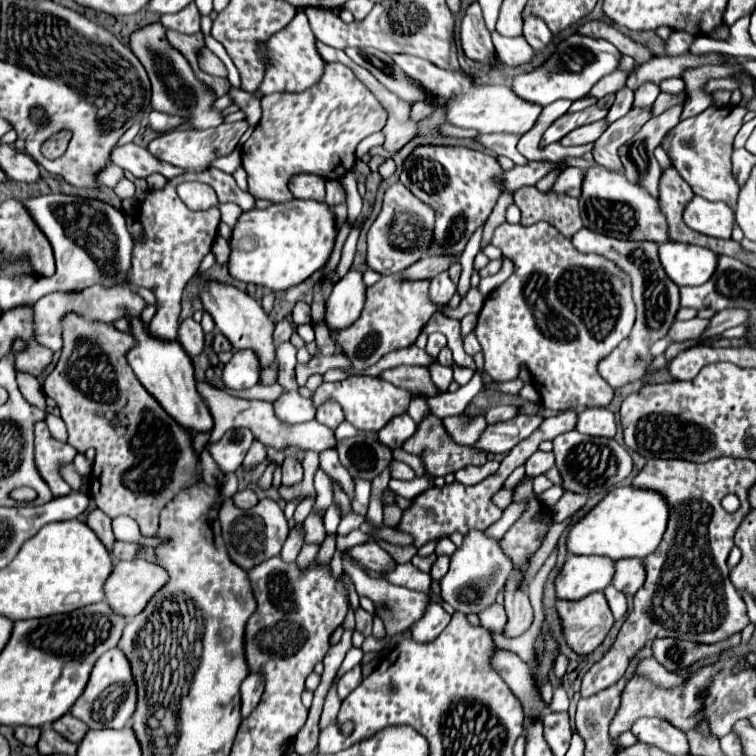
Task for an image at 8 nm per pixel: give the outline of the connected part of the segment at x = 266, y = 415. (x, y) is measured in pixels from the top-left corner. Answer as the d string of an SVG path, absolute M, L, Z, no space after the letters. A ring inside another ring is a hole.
M198 381L196 389L202 395L204 403L208 405L208 409L210 409L210 413L214 417L214 431L212 431L208 443L216 443L230 429L248 427L254 433L256 441L260 441L264 447L272 447L276 451L284 451L284 447L304 447L308 451L320 453L320 451L326 451L326 447L336 447L334 431L330 427L324 427L322 423L316 423L316 419L312 419L308 423L300 423L296 427L284 427L284 423L280 423L280 419L276 419L274 407L272 407L270 401L240 399L240 397L234 397L234 395L214 387L208 381Z

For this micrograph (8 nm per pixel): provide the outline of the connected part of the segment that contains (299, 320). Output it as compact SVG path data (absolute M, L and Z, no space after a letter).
M296 303L294 311L292 311L292 321L294 321L294 325L310 323L310 321L312 321L312 317L310 317L310 305L306 305L306 303Z

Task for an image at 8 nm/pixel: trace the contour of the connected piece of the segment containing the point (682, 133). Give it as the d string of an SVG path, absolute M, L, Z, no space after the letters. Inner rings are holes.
M726 105L726 107L710 107L696 117L688 117L680 121L672 131L668 131L660 143L660 147L668 153L674 169L686 183L692 187L694 195L704 197L708 201L724 201L734 207L738 199L738 183L732 177L732 141L744 123L746 107L742 105Z

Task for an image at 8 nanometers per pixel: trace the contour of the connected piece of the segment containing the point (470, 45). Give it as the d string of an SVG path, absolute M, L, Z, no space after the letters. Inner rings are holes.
M472 3L468 7L466 17L462 21L462 49L470 59L480 61L484 65L490 65L496 61L490 31L484 25L482 9L478 3Z

